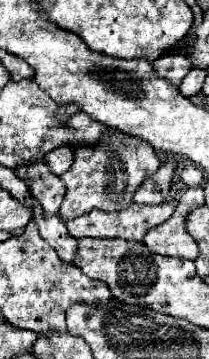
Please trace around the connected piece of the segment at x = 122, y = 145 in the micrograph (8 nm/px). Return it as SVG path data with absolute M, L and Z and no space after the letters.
M120 132L104 134L102 140L94 146L76 146L74 164L60 176L66 184L66 196L58 216L66 222L72 216L80 216L94 208L104 212L120 212L132 204L136 188L144 182L144 178L152 176L158 166L160 158L148 142Z

